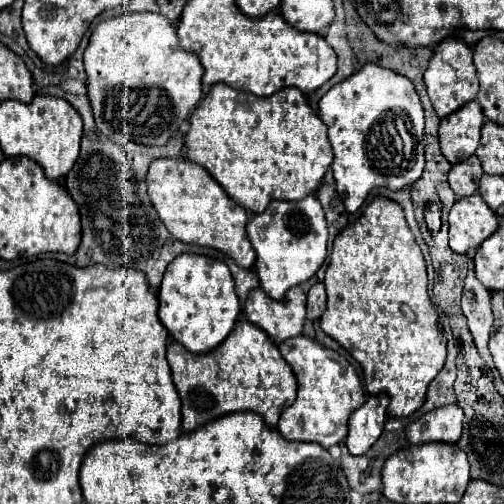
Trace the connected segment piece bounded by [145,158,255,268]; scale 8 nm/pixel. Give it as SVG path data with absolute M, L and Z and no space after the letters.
M157 158L149 164L145 182L153 208L177 240L221 250L239 266L253 266L255 254L245 234L247 210L233 202L205 168L185 158Z

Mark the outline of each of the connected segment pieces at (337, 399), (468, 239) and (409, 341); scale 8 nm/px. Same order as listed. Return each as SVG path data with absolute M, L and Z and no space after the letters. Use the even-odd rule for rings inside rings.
M307 336L289 338L279 344L283 358L289 362L297 376L297 400L283 410L279 420L279 432L287 440L297 442L315 442L323 448L331 448L339 442L345 442L345 434L349 432L349 416L365 402L363 384L355 372L355 368L339 358L337 352L317 344Z
M479 194L461 198L449 212L449 246L457 254L467 254L489 238L497 226L499 216L485 206Z
M375 196L359 220L337 232L323 284L327 288L327 310L319 320L323 332L335 338L361 364L369 394L387 392L391 396L387 410L391 416L413 414L423 404L429 382L445 364L447 342L441 342L443 336L437 326L439 316L427 294L423 254L397 202L385 196Z

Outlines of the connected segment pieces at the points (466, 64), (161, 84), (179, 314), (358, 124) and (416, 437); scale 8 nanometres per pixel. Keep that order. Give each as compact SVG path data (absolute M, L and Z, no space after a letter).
M445 38L435 48L435 52L429 60L429 66L425 70L425 86L427 86L427 94L429 94L431 104L433 104L439 118L449 116L451 112L459 110L463 104L473 100L479 92L479 82L477 82L477 72L475 72L471 48L459 38Z
M139 12L115 16L99 22L85 48L85 72L89 102L97 128L115 142L137 142L143 146L163 146L177 134L181 122L201 100L203 66L197 54L181 50L175 36L175 26L161 14Z
M181 254L167 266L157 298L161 324L179 344L195 354L217 348L229 336L241 312L233 276L225 262L199 254Z
M367 62L349 78L345 78L345 82L335 84L319 100L319 118L325 122L327 136L333 146L335 158L331 168L335 174L335 188L343 198L347 212L355 212L365 202L369 192L377 186L389 186L391 190L401 190L419 180L425 166L423 144L421 144L423 108L413 84L405 76L393 70L385 70L383 66L377 66L373 62Z
M453 404L423 414L419 420L411 422L405 428L405 436L409 444L423 444L423 442L455 444L461 436L461 428L463 428L463 410L457 404Z

